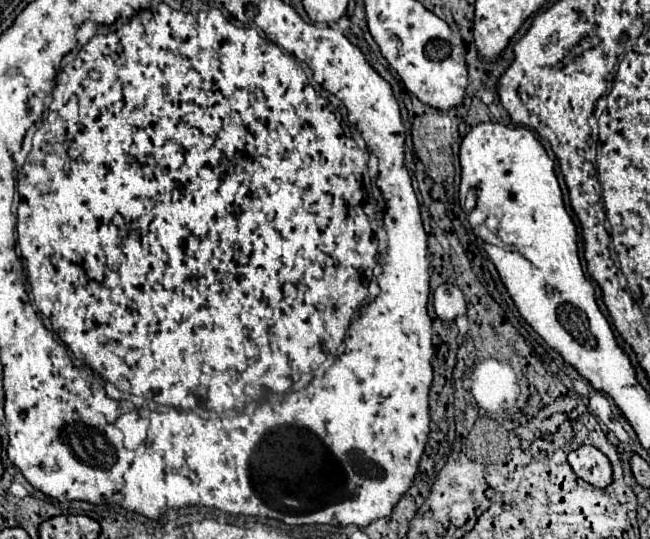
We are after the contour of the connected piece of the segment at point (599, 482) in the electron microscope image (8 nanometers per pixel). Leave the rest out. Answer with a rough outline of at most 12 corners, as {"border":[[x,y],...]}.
{"border":[[592,445],[572,451],[574,473],[586,483],[612,485],[610,459]]}

